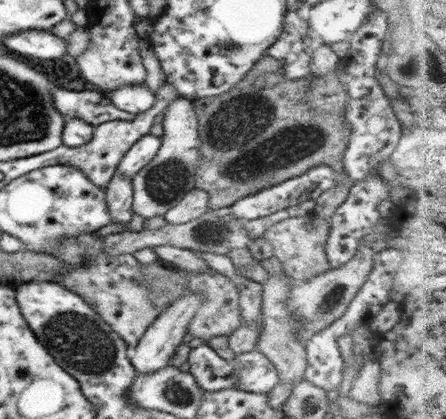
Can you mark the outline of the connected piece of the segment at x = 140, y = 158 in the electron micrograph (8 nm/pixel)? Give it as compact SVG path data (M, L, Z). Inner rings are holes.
M150 133L138 139L128 153L122 158L118 166L118 174L123 174L127 178L132 178L136 172L146 166L158 153L161 145L161 138Z

